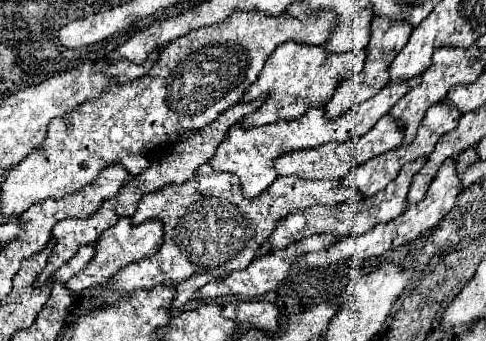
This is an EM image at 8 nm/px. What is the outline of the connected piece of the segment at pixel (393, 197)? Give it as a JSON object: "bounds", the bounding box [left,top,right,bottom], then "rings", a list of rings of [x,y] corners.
{"bounds":[267,158,425,252],"rings":[[[425,158],[409,162],[407,166],[403,166],[399,176],[393,182],[389,182],[379,194],[375,194],[371,198],[365,198],[365,200],[361,200],[357,204],[343,202],[343,204],[335,204],[335,206],[313,206],[313,208],[293,212],[293,214],[281,218],[277,222],[277,226],[275,226],[275,230],[271,232],[269,240],[267,240],[269,250],[275,252],[275,250],[281,250],[281,248],[287,248],[289,244],[293,244],[293,242],[297,242],[297,240],[301,240],[305,236],[313,236],[313,234],[333,234],[335,238],[351,236],[351,234],[365,234],[365,232],[373,230],[377,224],[397,218],[399,214],[405,212],[405,200],[407,200],[411,178],[419,172],[423,162],[425,162]]]}

